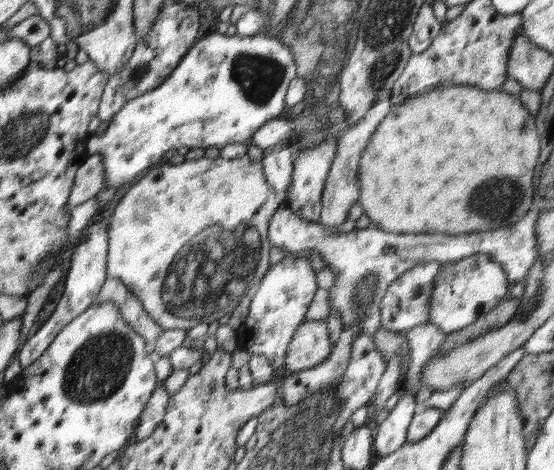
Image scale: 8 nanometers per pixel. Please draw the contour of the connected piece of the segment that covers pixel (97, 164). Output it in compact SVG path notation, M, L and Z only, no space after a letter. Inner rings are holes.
M100 153L90 154L76 171L76 183L69 194L67 210L96 197L104 189L104 159Z

